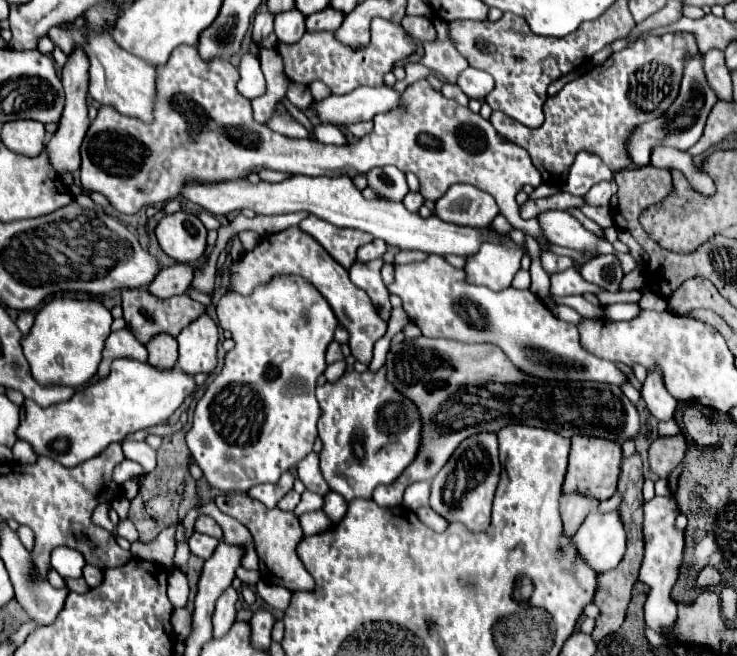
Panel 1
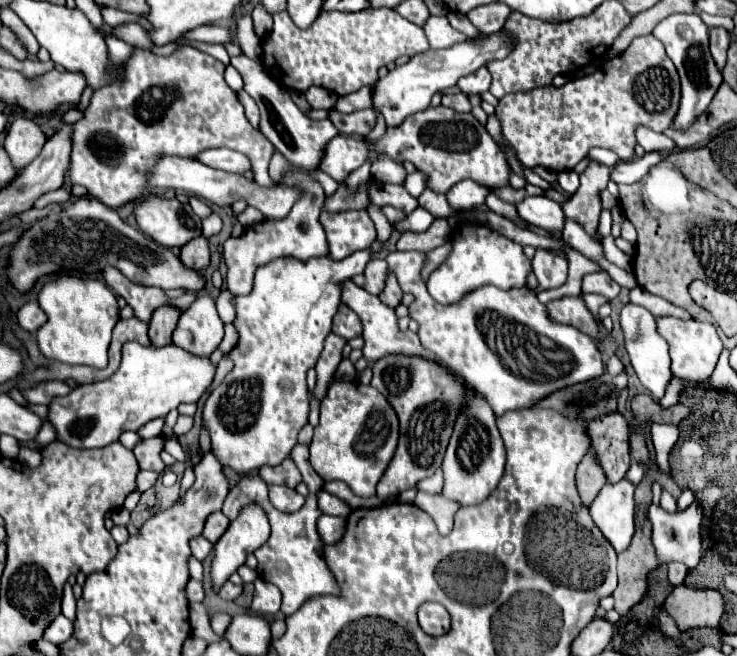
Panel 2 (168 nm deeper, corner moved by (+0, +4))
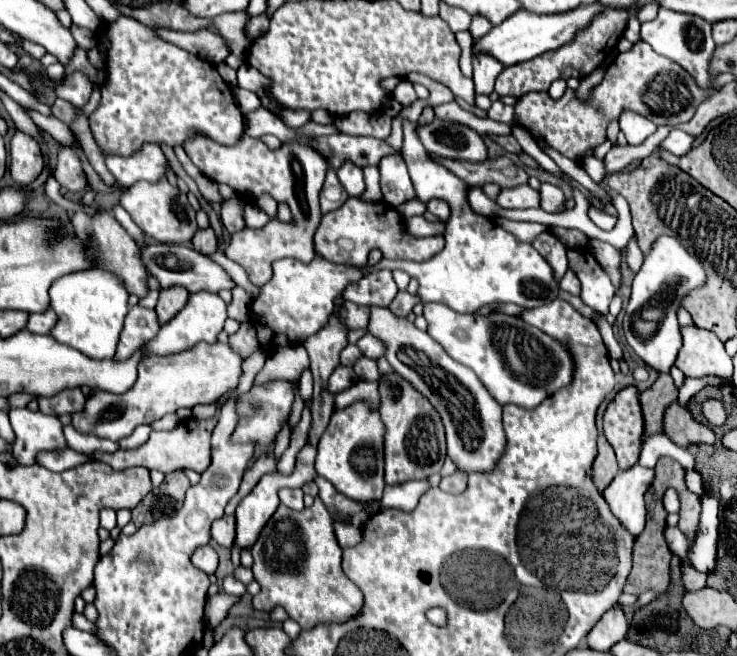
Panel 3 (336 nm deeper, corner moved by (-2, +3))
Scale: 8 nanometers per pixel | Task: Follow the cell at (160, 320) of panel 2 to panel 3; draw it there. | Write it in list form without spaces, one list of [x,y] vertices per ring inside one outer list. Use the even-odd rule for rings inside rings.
[[[175,285],[171,289],[161,289],[159,295],[159,303],[155,307],[157,315],[159,315],[159,323],[167,323],[169,319],[173,319],[177,315],[177,311],[181,311],[185,307],[189,299],[189,291],[181,285]]]

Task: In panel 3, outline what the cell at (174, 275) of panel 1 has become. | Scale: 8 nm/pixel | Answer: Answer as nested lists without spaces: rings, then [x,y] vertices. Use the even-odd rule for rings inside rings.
[[[211,227],[199,229],[195,233],[195,237],[193,237],[191,243],[193,243],[193,249],[199,251],[199,253],[203,253],[203,255],[209,255],[209,253],[217,251],[217,237],[215,237],[215,233],[213,233]]]

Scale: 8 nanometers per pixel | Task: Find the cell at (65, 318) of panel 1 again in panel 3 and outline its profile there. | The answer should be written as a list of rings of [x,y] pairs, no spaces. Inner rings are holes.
[[[103,269],[69,273],[51,285],[49,297],[51,307],[59,317],[51,335],[59,343],[65,343],[93,359],[109,359],[115,355],[119,333],[129,311],[129,293],[117,275]]]

